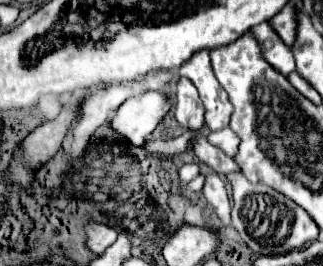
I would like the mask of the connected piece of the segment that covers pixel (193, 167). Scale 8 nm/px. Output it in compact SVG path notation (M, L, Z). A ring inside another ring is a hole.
M196 162L186 164L179 170L180 179L185 183L192 181L200 174L200 167Z

